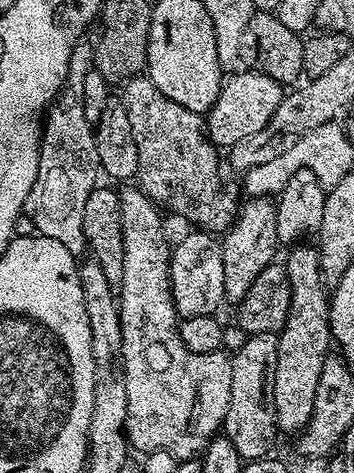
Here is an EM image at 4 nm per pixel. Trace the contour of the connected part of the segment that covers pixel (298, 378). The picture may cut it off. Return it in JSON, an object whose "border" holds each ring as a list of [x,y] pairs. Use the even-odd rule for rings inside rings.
{"border":[[[307,242],[292,247],[285,259],[285,267],[291,279],[291,309],[283,331],[278,333],[277,366],[273,378],[273,406],[275,407],[275,422],[280,433],[303,431],[313,414],[313,398],[317,398],[317,382],[321,378],[321,366],[325,366],[325,358],[332,351],[333,337],[331,334],[331,302],[329,288],[319,269],[318,247],[307,245]]]}

